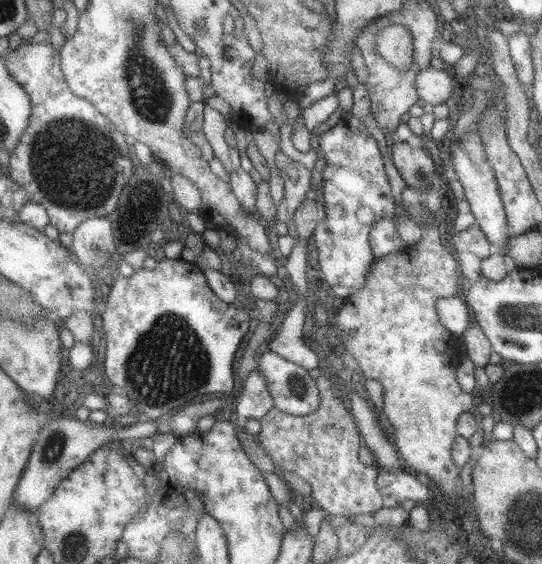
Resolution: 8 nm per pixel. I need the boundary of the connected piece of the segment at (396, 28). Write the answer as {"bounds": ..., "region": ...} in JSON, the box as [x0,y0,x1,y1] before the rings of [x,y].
{"bounds":[374,24,412,71],"region":[[[404,24],[384,27],[376,34],[374,41],[382,61],[388,61],[397,71],[408,69],[412,63],[412,34]]]}

